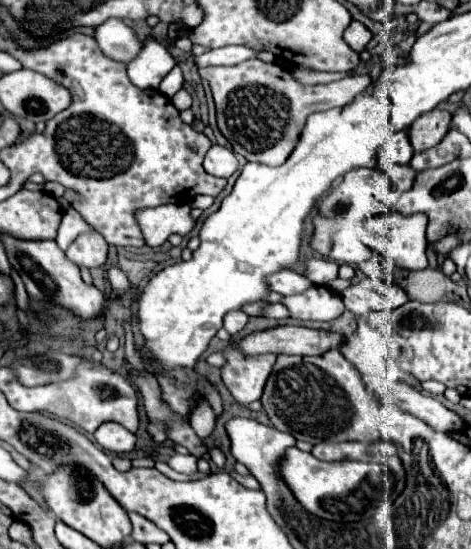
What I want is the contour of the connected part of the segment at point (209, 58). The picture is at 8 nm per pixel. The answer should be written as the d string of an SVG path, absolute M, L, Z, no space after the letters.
M229 45L219 50L209 50L203 56L195 56L197 66L211 66L211 64L239 64L245 60L255 58L257 52L242 45Z

